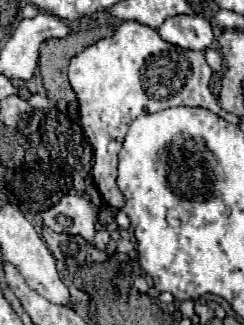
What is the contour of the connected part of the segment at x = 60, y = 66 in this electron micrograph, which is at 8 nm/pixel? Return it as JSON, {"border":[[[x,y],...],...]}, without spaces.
{"border":[[[100,26],[100,28],[92,28],[92,30],[74,32],[62,40],[50,38],[40,46],[40,76],[42,76],[50,102],[60,112],[68,110],[68,104],[74,94],[68,84],[68,78],[66,78],[70,58],[80,54],[86,46],[90,46],[102,38],[108,38],[112,34],[114,34],[114,30],[110,26]]]}

